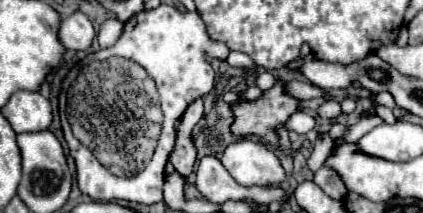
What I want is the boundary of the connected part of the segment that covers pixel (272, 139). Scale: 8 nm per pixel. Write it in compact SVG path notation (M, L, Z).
M277 80L273 88L265 90L259 98L255 100L243 100L243 102L235 102L231 104L231 112L233 112L233 124L231 124L231 134L233 136L247 136L253 134L257 138L261 138L265 144L269 144L271 148L279 148L279 128L285 128L287 120L301 110L301 100L295 98L293 94L287 92L287 84L283 80Z

